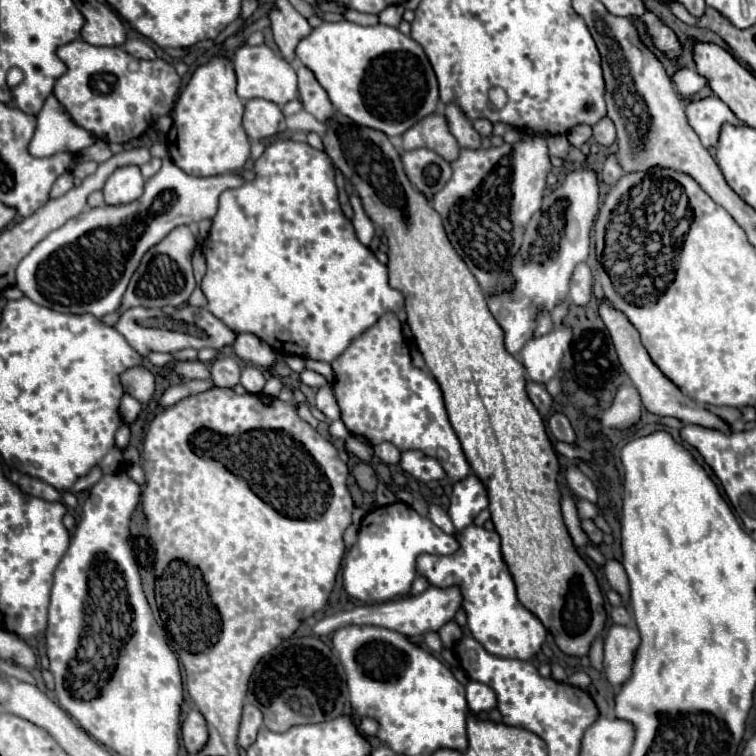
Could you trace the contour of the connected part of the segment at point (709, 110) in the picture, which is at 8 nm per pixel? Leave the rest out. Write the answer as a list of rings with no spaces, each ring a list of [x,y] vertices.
[[[717,97],[691,101],[685,107],[685,113],[687,113],[691,129],[699,135],[699,139],[705,147],[715,147],[717,145],[719,129],[725,121],[733,123],[733,125],[739,125],[739,119],[735,117],[735,113]]]

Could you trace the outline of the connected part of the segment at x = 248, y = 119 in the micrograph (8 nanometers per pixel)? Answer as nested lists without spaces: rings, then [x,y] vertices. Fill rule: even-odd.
[[[249,99],[245,103],[243,129],[249,135],[249,139],[259,141],[275,137],[283,133],[287,127],[285,127],[285,117],[275,103],[265,99]]]

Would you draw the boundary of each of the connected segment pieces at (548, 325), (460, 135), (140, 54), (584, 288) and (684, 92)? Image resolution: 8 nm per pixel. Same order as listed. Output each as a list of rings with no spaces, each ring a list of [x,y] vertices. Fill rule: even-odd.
[[[549,311],[539,313],[539,317],[537,317],[537,329],[535,329],[535,337],[547,335],[551,329],[553,329],[553,323],[551,323],[551,313],[549,313]]]
[[[453,101],[445,105],[443,115],[445,115],[447,123],[449,123],[451,133],[455,135],[455,139],[459,141],[461,147],[479,149],[479,145],[481,145],[481,137],[479,137],[479,133],[473,129],[473,125],[471,125],[471,121],[467,119],[467,115],[465,115]]]
[[[127,39],[123,43],[123,49],[137,59],[155,59],[157,57],[155,51],[149,47],[149,43],[143,39]]]
[[[579,263],[573,271],[571,277],[571,289],[569,289],[569,299],[575,305],[587,305],[591,299],[591,287],[593,287],[593,275],[587,263]]]
[[[679,67],[673,77],[671,77],[677,93],[683,97],[683,99],[689,99],[693,97],[699,89],[703,89],[707,85],[707,79],[701,77],[695,69],[689,69],[689,67]]]

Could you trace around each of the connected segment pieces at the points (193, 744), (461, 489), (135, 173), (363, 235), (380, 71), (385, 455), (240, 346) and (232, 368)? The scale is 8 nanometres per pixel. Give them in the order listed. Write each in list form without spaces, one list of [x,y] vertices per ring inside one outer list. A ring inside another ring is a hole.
[[[191,709],[191,711],[187,713],[187,717],[183,719],[181,739],[183,739],[189,755],[195,755],[195,753],[201,751],[203,745],[207,743],[207,739],[209,739],[207,725],[205,725],[203,715],[201,715],[197,709]]]
[[[469,473],[467,479],[453,485],[451,505],[447,509],[457,531],[463,531],[473,523],[473,519],[489,505],[489,497],[485,485],[479,481],[475,473]]]
[[[125,165],[119,167],[105,183],[103,187],[103,195],[105,195],[105,203],[107,205],[123,205],[123,203],[131,203],[137,197],[141,197],[143,193],[143,185],[145,179],[139,171],[137,165]]]
[[[357,195],[351,197],[351,207],[353,207],[353,211],[355,211],[353,227],[355,227],[355,231],[357,231],[357,239],[359,239],[365,247],[369,247],[369,243],[371,243],[371,239],[373,239],[373,233],[375,233],[373,223],[371,223],[371,219],[365,215],[365,211],[363,211],[363,207],[361,207],[361,199],[359,199]]]
[[[325,21],[317,29],[313,29],[309,37],[301,39],[295,53],[299,63],[303,63],[315,73],[317,81],[329,93],[329,99],[337,107],[337,111],[351,117],[355,123],[363,127],[383,131],[389,137],[403,135],[409,127],[413,127],[427,115],[433,115],[437,109],[439,85],[433,67],[425,57],[425,51],[421,49],[421,45],[417,45],[417,41],[403,35],[395,27],[389,25],[363,27],[351,21],[339,21],[339,23]]]
[[[381,443],[381,445],[375,445],[373,447],[373,453],[383,461],[383,463],[387,463],[387,465],[397,465],[399,463],[399,457],[401,457],[401,453],[399,453],[399,449],[393,445],[393,443]]]
[[[251,333],[237,335],[237,341],[233,345],[233,351],[243,361],[253,363],[253,365],[263,367],[263,369],[271,369],[277,363],[277,353],[273,351],[273,347],[265,345],[265,341],[261,341],[259,337],[255,337]]]
[[[223,355],[215,363],[209,365],[211,379],[217,387],[233,387],[240,382],[241,369],[231,355]]]

